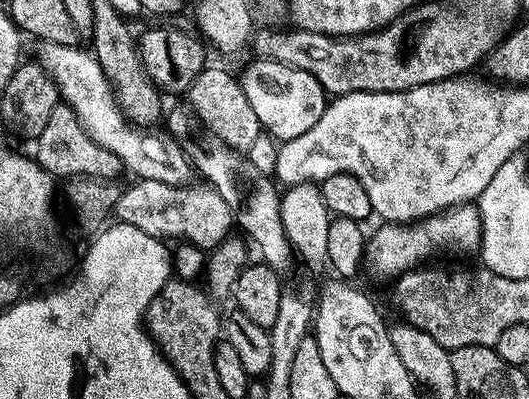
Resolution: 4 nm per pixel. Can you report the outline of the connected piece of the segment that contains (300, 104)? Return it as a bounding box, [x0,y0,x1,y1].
[238,58,326,142]

